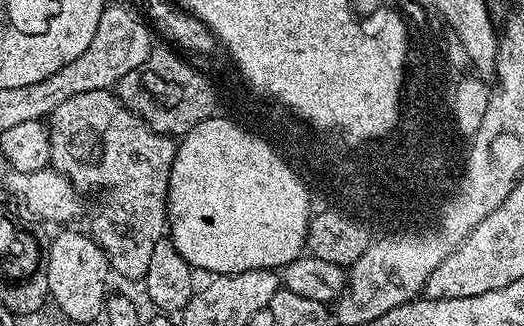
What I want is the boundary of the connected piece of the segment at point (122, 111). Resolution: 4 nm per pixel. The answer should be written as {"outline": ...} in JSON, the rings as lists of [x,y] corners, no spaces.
{"outline":[[[110,90],[93,93],[77,93],[69,101],[57,105],[49,116],[47,133],[51,142],[50,166],[60,171],[74,186],[84,200],[91,202],[95,212],[91,215],[90,234],[99,248],[107,255],[112,272],[123,279],[141,281],[149,269],[153,249],[157,241],[169,231],[167,221],[167,190],[169,173],[175,156],[176,140],[152,129],[124,105]]]}

